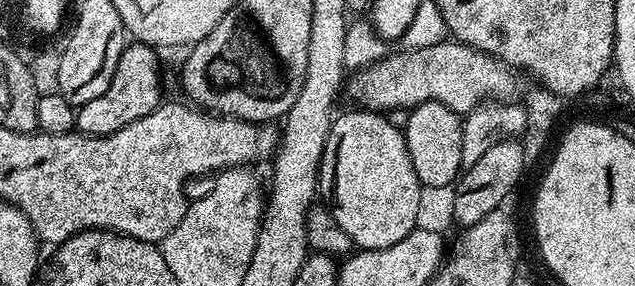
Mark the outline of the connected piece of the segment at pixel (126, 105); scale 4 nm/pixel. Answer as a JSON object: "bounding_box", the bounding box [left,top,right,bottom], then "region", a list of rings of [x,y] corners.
{"bounding_box":[74,45,164,138],"region":[[[124,45],[113,72],[113,80],[109,80],[109,88],[105,88],[97,100],[89,100],[89,104],[75,110],[74,129],[78,133],[100,138],[125,128],[125,124],[133,124],[133,120],[141,120],[141,116],[149,116],[149,112],[157,109],[164,95],[163,86],[159,83],[159,58],[155,54],[158,53],[153,46]]]}

